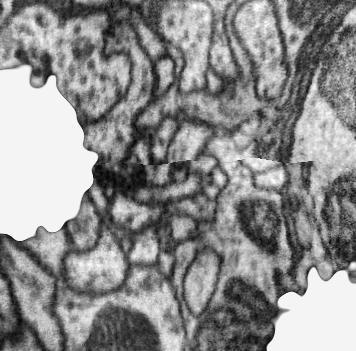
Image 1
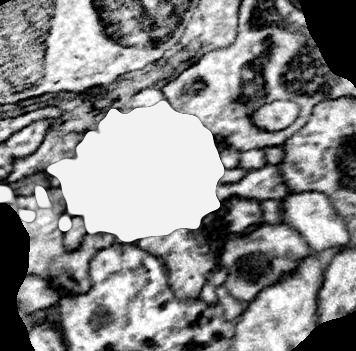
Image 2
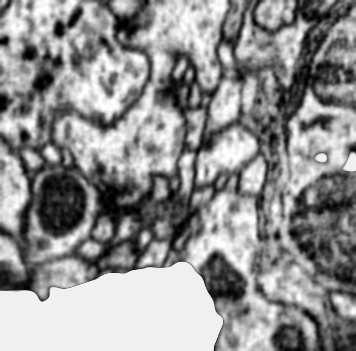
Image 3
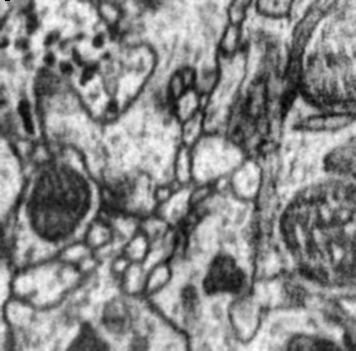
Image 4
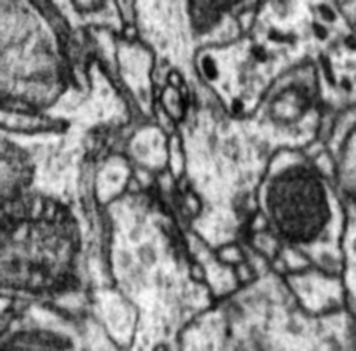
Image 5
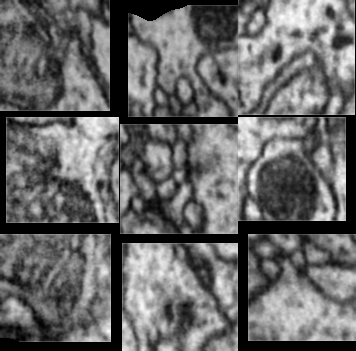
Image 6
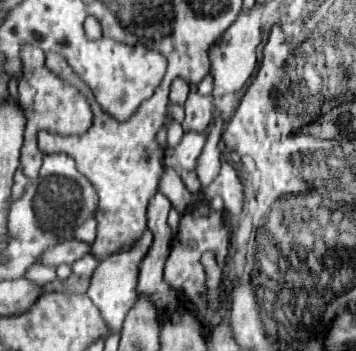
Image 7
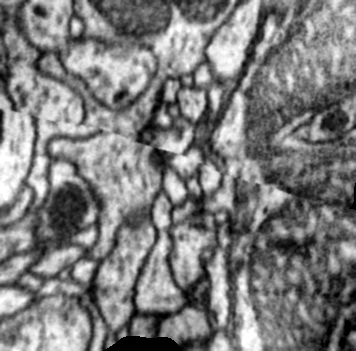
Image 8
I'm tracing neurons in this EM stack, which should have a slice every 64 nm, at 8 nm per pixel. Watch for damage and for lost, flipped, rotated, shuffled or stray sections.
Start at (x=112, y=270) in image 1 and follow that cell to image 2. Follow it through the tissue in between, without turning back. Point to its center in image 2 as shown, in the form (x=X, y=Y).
(x=309, y=211)

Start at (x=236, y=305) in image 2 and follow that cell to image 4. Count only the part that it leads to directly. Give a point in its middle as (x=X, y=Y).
(x=24, y=148)

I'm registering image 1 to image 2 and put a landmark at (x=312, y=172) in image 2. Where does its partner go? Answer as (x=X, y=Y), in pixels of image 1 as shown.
(x=132, y=294)

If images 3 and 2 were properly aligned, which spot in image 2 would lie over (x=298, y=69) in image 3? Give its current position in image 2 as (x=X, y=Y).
(x=28, y=116)

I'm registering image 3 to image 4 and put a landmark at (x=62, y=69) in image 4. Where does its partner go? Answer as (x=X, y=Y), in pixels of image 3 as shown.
(x=60, y=67)

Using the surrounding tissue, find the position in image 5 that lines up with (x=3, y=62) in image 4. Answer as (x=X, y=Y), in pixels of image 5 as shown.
(x=347, y=62)

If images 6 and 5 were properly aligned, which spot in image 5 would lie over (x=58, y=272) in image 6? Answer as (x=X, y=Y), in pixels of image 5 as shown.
(x=68, y=284)

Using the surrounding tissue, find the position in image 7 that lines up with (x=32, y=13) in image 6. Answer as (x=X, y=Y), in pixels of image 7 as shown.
(x=314, y=19)

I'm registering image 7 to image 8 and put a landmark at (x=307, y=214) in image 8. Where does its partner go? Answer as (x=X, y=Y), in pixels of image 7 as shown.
(x=299, y=210)

